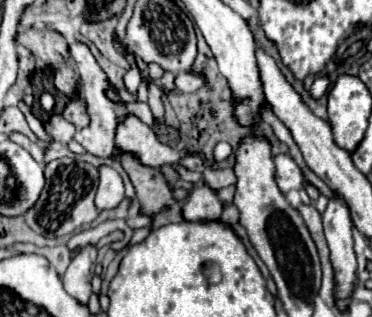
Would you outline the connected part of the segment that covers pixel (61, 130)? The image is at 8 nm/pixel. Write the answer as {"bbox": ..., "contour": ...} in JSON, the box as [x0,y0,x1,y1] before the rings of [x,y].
{"bbox":[46,116,76,142],"contour":[[[52,116],[50,118],[50,122],[46,124],[46,130],[52,134],[52,138],[54,140],[60,140],[60,142],[70,142],[72,140],[72,136],[74,136],[74,132],[76,132],[76,128],[74,128],[74,124],[70,124],[68,120],[64,120],[62,116]]]}

